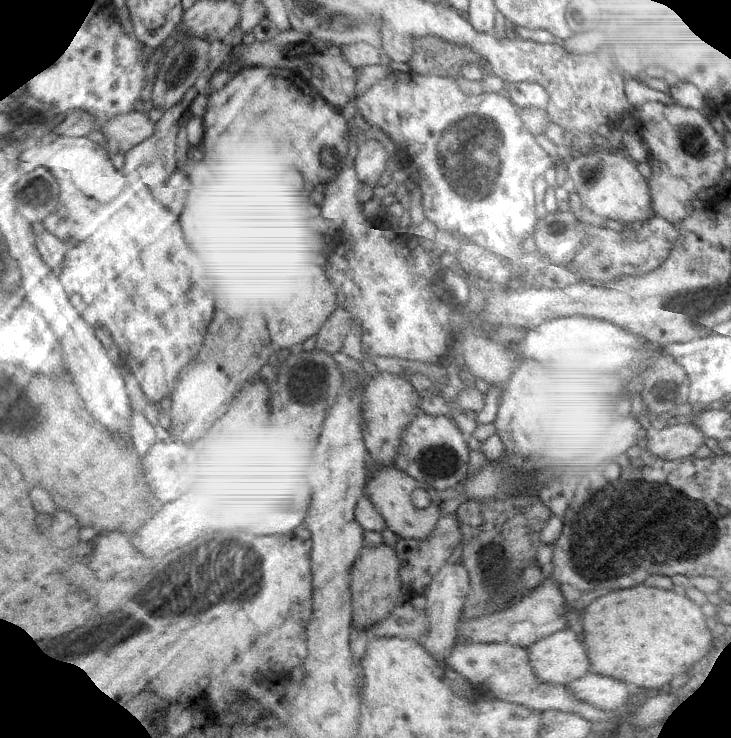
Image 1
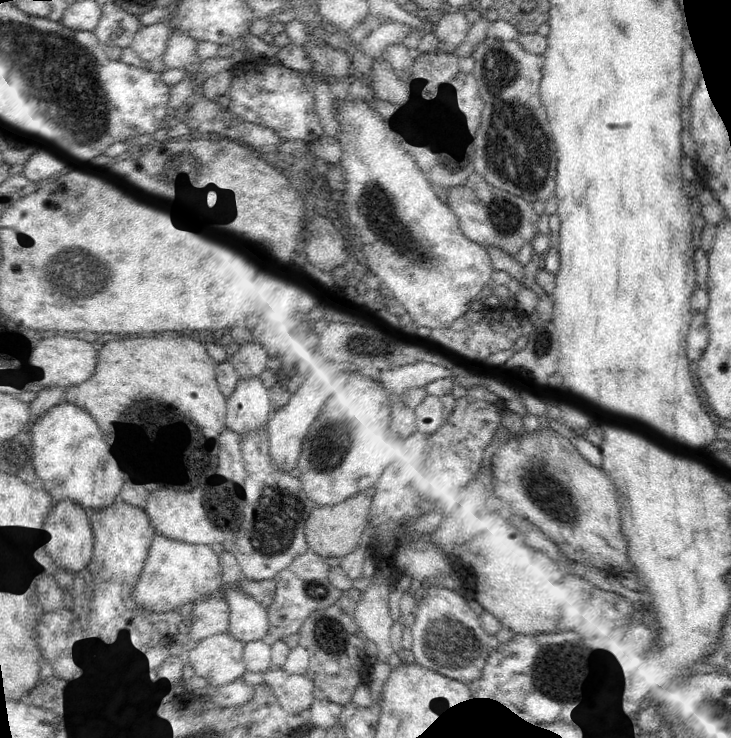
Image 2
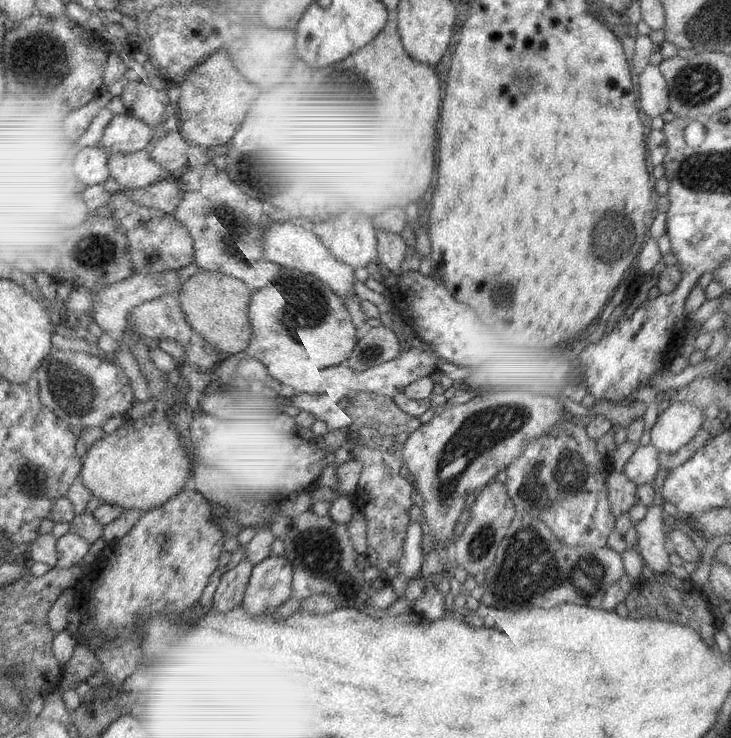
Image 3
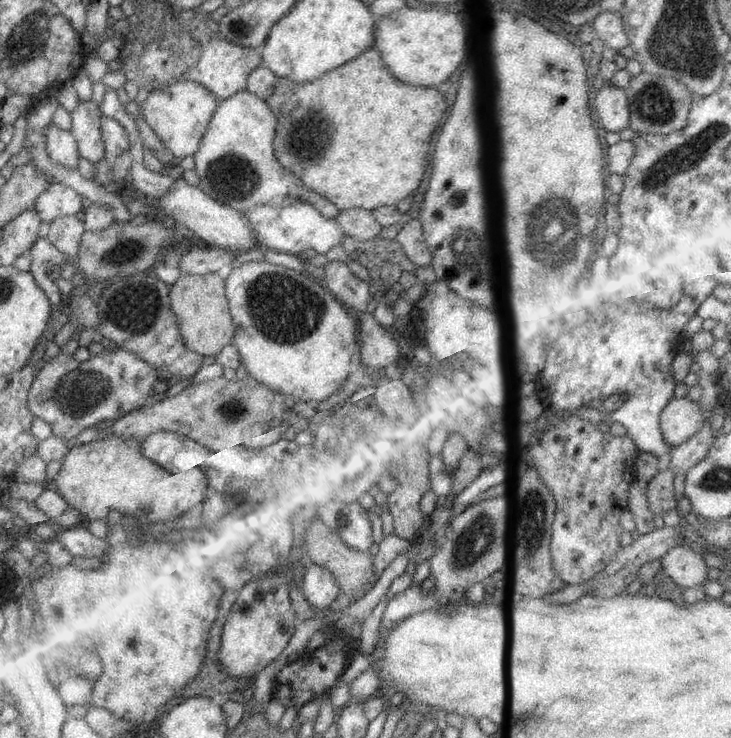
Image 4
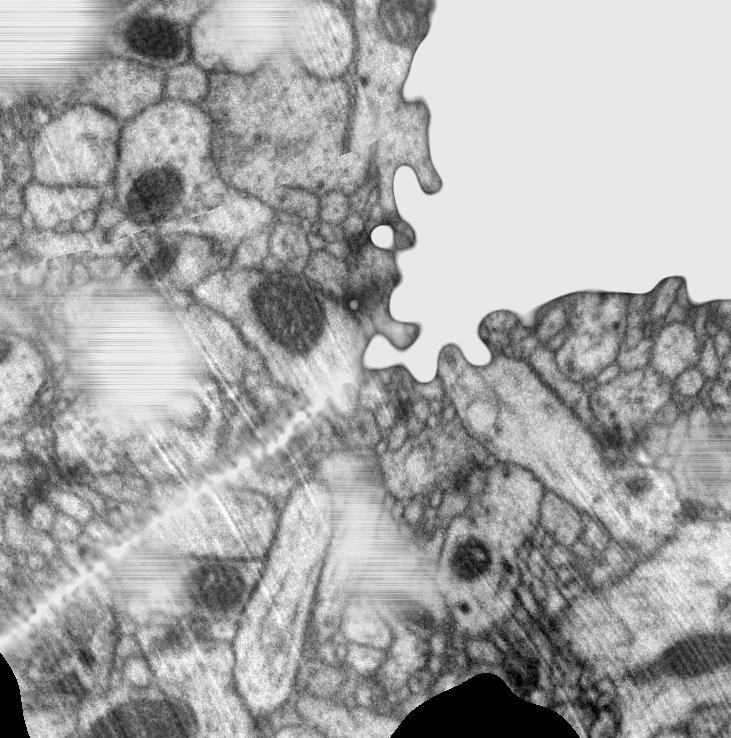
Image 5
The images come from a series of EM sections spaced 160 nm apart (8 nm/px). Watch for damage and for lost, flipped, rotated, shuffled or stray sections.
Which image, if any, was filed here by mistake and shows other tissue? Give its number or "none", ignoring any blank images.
1

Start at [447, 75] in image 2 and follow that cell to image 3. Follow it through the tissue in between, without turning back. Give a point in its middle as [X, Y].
[620, 493]

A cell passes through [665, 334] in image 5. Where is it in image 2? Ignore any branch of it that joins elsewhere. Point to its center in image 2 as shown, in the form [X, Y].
[342, 6]

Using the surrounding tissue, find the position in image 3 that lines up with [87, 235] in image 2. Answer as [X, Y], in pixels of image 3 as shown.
[569, 108]

